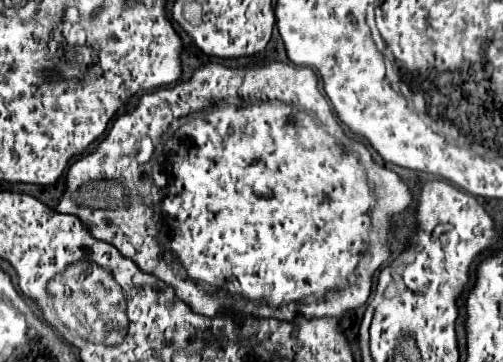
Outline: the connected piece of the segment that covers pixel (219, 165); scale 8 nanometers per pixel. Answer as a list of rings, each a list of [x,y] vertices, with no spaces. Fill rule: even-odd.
[[[271,61],[271,63],[265,63],[265,65],[239,67],[239,69],[229,69],[229,67],[223,67],[219,63],[209,63],[209,65],[199,67],[189,81],[177,83],[175,87],[171,85],[171,87],[161,87],[161,89],[155,89],[151,93],[145,93],[139,99],[139,103],[137,103],[137,107],[133,111],[117,117],[117,121],[113,123],[107,137],[97,145],[97,149],[93,149],[93,153],[89,153],[87,157],[85,155],[79,157],[69,167],[67,189],[65,189],[65,193],[63,193],[63,197],[61,197],[59,205],[57,205],[57,211],[73,213],[79,219],[83,219],[83,223],[87,223],[91,227],[93,237],[115,245],[125,257],[133,259],[145,273],[153,273],[159,279],[165,279],[165,283],[173,283],[173,289],[177,287],[175,291],[181,291],[181,287],[189,287],[189,279],[193,279],[197,283],[197,303],[201,303],[201,307],[205,307],[205,311],[233,309],[233,313],[235,313],[235,317],[239,321],[245,315],[275,317],[275,319],[281,319],[281,321],[291,321],[297,313],[301,313],[305,317],[335,317],[341,319],[347,314],[347,311],[355,311],[365,304],[372,292],[372,278],[375,272],[387,261],[387,257],[390,257],[392,253],[391,243],[395,239],[396,228],[389,225],[391,218],[405,212],[405,209],[409,207],[409,203],[411,203],[409,187],[393,171],[373,163],[373,158],[364,142],[358,142],[345,133],[342,124],[333,115],[329,101],[319,93],[315,73],[308,67],[298,67],[290,63]],[[285,103],[293,103],[293,105],[305,109],[307,113],[315,115],[317,123],[323,125],[323,127],[317,127],[317,123],[313,123],[313,119],[309,119],[309,115],[305,115],[305,111],[297,111],[297,107],[285,107]],[[143,137],[151,137],[151,141],[155,145],[155,153],[153,153],[153,159],[149,163],[139,165],[135,161],[135,155],[139,151],[139,141]],[[141,171],[143,177],[147,179],[147,184],[144,184],[143,189],[141,189],[141,181],[143,181]]]

